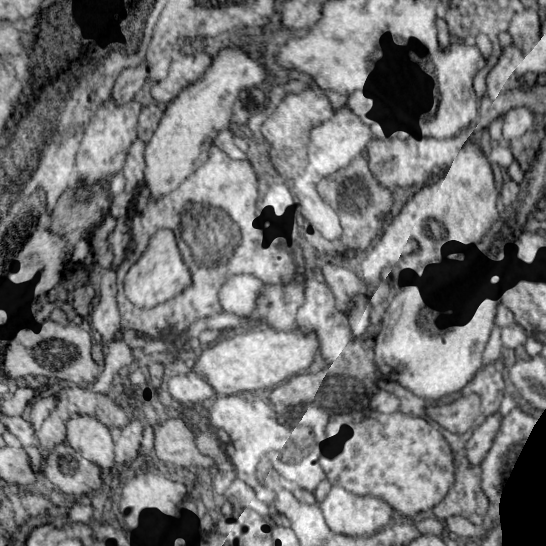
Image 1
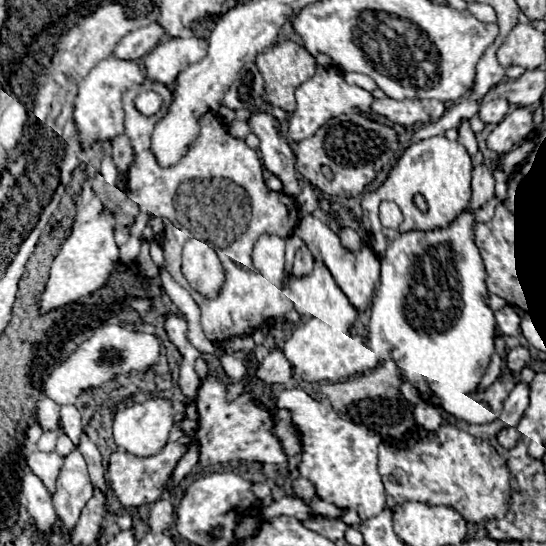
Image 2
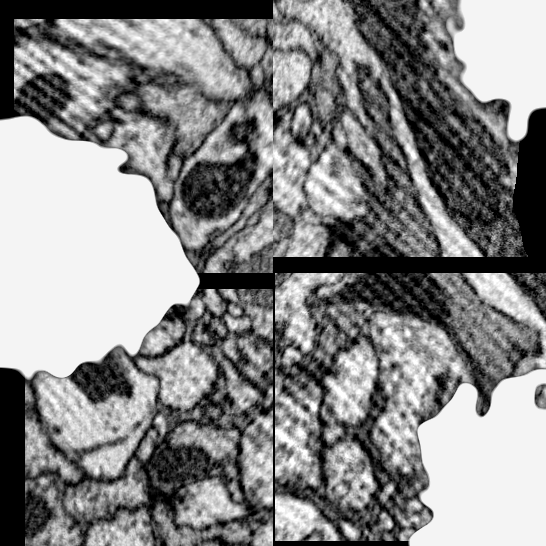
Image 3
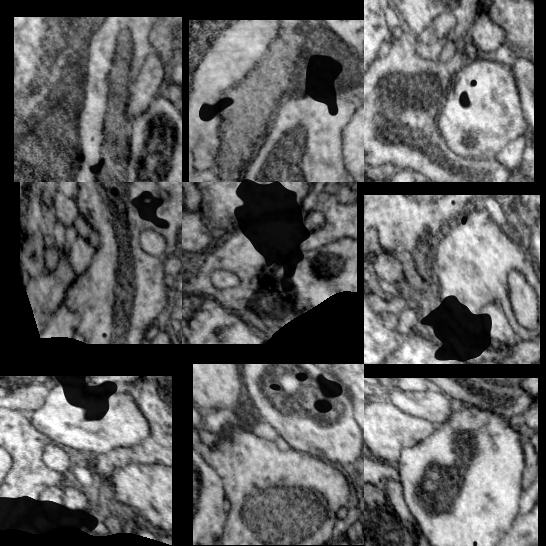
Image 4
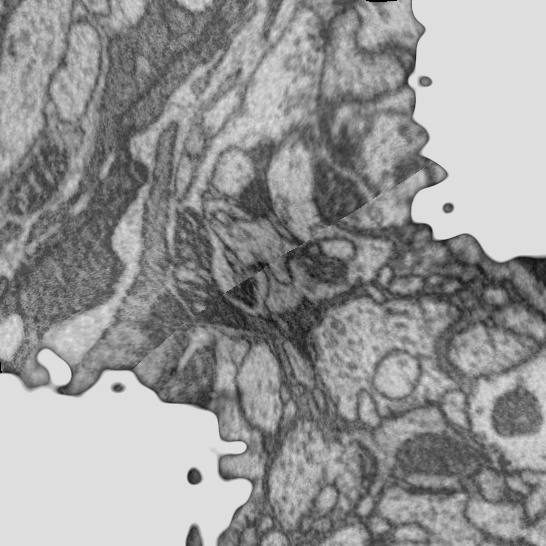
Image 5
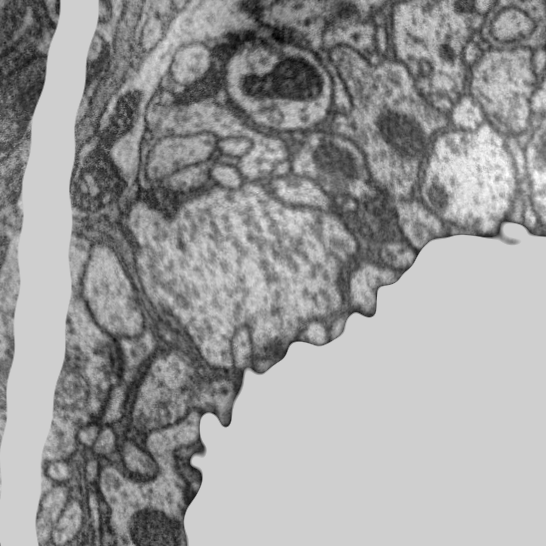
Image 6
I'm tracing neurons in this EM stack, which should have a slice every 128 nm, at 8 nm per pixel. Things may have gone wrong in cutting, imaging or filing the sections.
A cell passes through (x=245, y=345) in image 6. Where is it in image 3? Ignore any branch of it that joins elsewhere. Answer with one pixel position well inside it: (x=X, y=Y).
(x=243, y=397)

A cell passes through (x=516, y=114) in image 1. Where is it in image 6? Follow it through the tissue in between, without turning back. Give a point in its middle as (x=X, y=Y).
(x=467, y=114)

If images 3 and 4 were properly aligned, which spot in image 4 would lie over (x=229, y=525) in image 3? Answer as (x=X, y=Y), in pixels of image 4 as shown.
(x=325, y=211)

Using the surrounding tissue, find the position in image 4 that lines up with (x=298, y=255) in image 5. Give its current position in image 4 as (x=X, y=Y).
(x=268, y=498)

